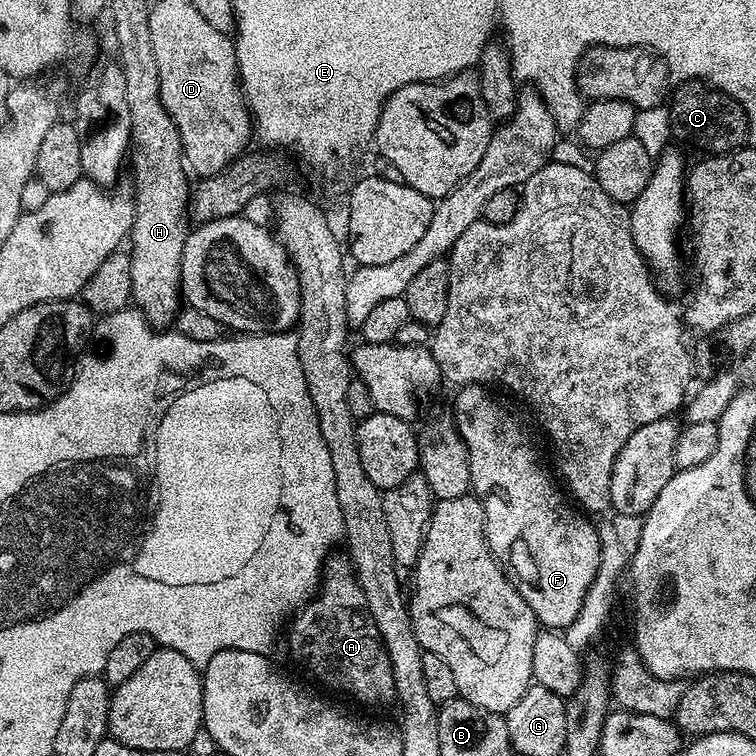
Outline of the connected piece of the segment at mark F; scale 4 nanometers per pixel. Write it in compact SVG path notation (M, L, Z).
M466 384L457 392L454 419L468 448L471 491L484 504L488 547L534 610L537 621L548 630L566 629L578 618L598 574L597 525L592 525L588 521L591 519L570 503L554 472L552 477L551 470L540 461L523 426L492 400L487 387Z

